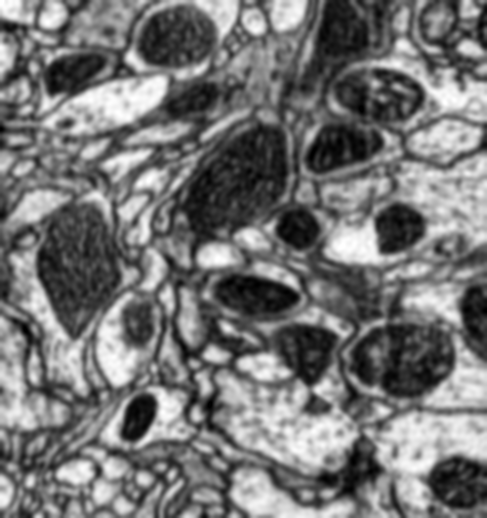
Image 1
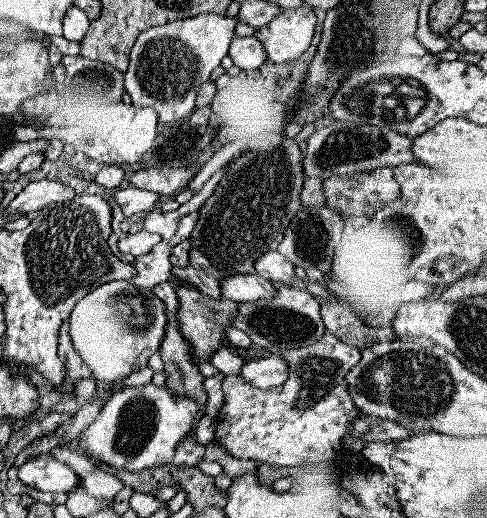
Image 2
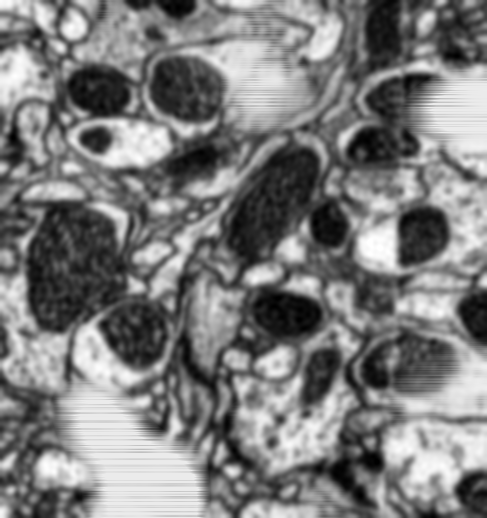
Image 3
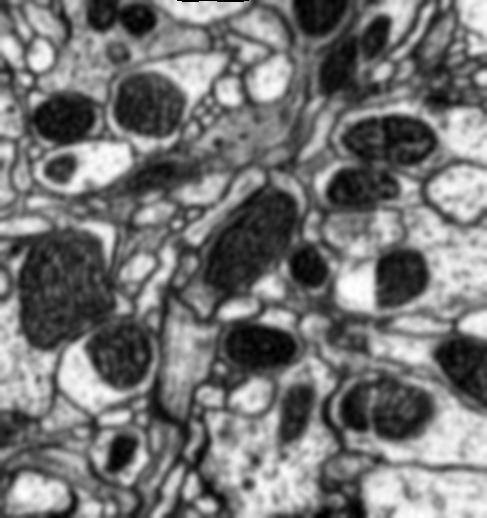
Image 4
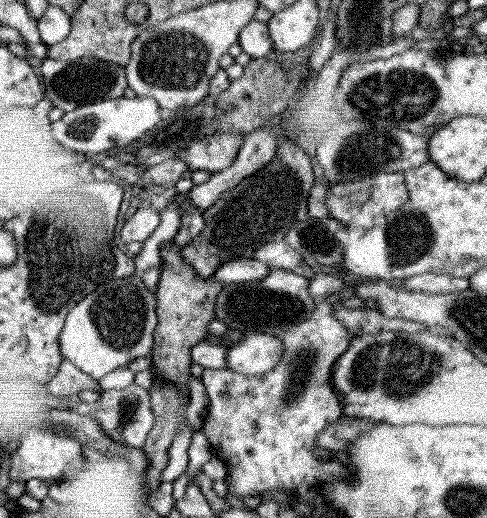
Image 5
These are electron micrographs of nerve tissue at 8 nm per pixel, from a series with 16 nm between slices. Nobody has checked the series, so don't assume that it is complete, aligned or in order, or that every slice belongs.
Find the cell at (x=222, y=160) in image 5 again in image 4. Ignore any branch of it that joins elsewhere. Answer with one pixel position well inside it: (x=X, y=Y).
(x=205, y=191)

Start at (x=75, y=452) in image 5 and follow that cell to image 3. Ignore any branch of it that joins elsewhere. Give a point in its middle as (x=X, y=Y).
(x=56, y=468)

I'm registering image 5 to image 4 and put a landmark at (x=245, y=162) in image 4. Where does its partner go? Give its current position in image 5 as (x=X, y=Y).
(x=251, y=128)

